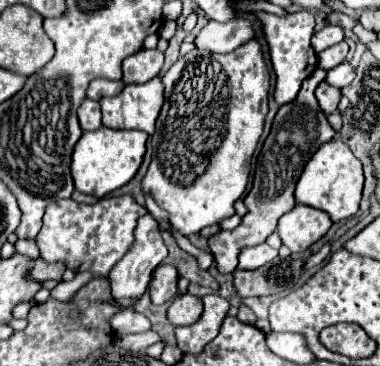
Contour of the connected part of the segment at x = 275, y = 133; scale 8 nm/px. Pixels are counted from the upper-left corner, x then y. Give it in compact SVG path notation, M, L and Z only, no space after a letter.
M316 68L310 78L304 80L300 94L296 96L294 102L284 104L272 124L272 132L268 134L262 152L256 162L256 172L254 172L254 182L244 198L248 206L248 214L242 218L242 224L236 230L222 230L210 238L210 250L214 254L216 266L222 274L230 274L238 268L238 254L246 246L256 246L262 244L278 226L278 220L290 212L296 206L294 200L294 186L306 166L306 162L312 158L312 154L324 144L334 138L334 130L328 124L324 112L318 106L318 100L314 96L316 86L326 78L326 72L322 68Z

